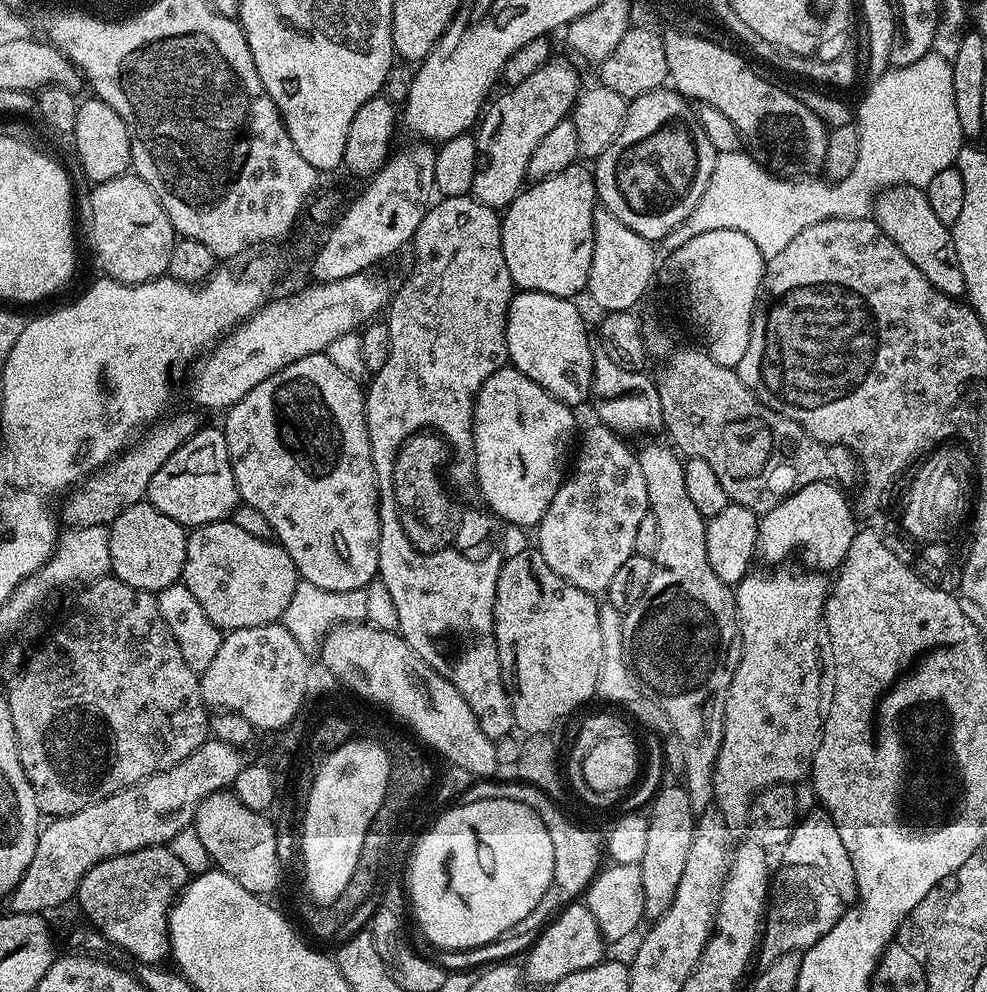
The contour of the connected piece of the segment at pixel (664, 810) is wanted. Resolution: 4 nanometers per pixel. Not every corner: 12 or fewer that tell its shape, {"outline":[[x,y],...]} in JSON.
{"outline":[[683,786],[661,787],[639,864],[644,910],[678,894],[698,823]]}

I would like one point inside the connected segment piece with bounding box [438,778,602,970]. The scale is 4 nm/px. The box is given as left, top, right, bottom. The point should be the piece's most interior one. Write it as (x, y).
(577, 851)

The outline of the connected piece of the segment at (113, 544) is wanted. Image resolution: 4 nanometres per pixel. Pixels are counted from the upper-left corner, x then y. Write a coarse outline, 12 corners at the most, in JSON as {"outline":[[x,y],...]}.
{"outline":[[147,502],[108,528],[111,575],[158,593],[183,577],[188,532]]}

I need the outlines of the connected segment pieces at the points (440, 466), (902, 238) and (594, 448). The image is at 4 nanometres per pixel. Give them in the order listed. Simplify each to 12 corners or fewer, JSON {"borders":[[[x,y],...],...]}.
{"borders":[[[429,207],[364,397],[398,635],[513,735],[476,391],[497,209]],[[884,189],[876,225],[939,292],[965,295],[925,189]],[[583,432],[536,525],[546,566],[604,594],[649,512],[637,453]]]}

